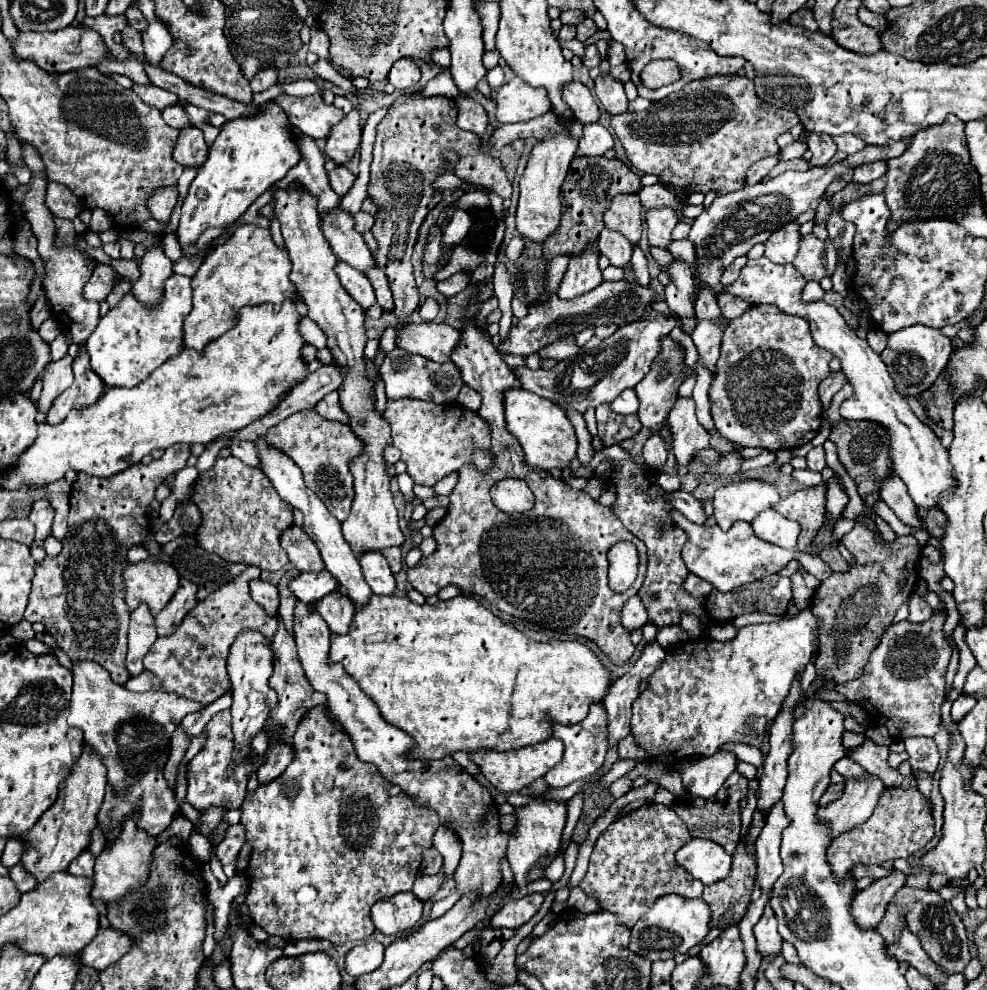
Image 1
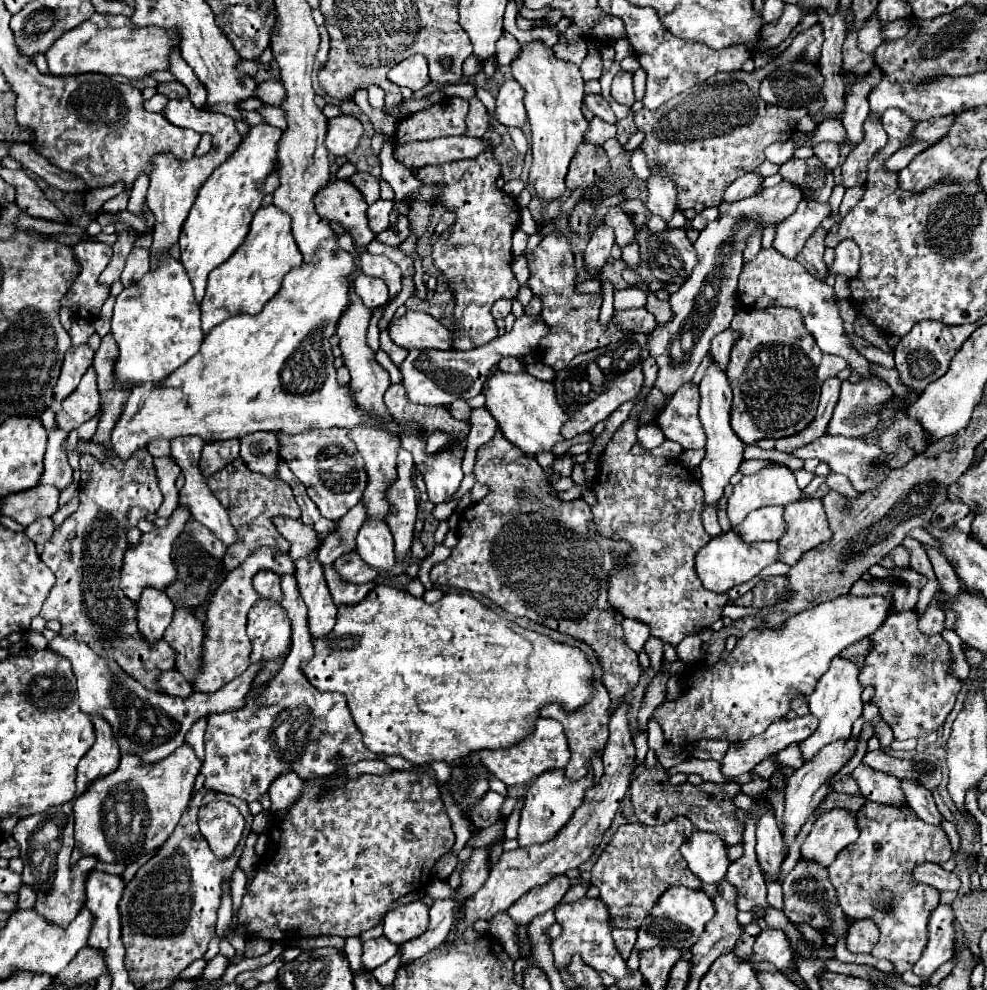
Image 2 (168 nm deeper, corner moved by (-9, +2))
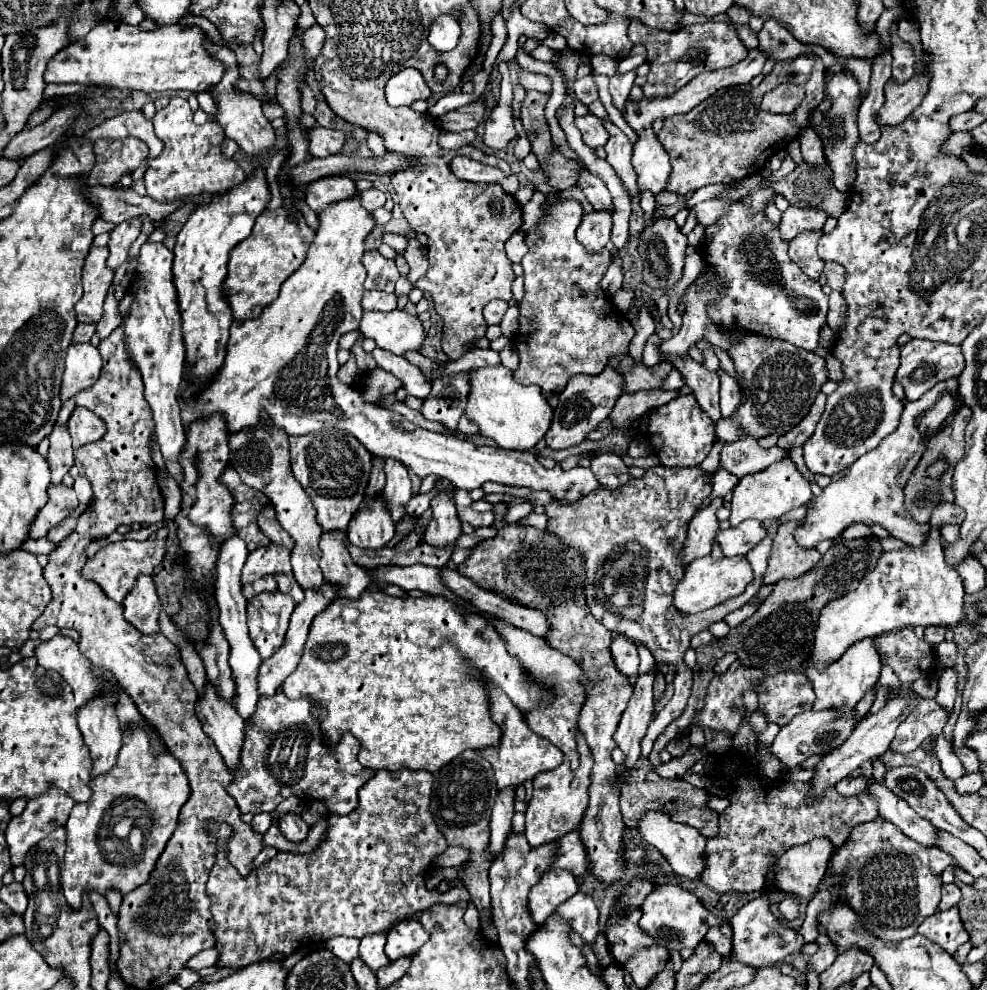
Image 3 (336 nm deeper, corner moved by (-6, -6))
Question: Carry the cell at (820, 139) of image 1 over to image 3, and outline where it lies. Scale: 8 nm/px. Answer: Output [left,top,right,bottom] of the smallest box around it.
[800,129,826,165]

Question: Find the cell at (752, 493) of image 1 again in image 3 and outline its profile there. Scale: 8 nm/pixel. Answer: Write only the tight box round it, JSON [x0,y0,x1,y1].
[730,459,812,527]

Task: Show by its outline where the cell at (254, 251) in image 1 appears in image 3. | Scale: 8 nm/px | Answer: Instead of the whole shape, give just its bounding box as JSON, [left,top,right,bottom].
[224,207,314,319]

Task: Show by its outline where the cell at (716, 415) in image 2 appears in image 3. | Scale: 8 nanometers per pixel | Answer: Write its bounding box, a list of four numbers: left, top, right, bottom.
[682,497,724,561]

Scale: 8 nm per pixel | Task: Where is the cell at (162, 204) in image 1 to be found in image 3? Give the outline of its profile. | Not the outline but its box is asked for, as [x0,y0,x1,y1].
[144,97,246,237]

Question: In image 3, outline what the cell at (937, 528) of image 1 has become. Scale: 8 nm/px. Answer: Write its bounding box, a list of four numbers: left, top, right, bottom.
[930,503,964,527]

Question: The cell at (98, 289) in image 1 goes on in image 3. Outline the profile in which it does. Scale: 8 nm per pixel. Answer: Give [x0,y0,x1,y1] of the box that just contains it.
[106,219,142,271]

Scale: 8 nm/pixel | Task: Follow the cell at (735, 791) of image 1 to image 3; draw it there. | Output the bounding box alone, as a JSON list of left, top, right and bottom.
[620,757,718,837]

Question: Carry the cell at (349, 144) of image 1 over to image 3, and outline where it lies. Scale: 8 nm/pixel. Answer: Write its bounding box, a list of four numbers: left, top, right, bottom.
[310,127,346,157]

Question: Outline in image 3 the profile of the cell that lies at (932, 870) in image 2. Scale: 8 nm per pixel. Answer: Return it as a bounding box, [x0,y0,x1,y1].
[940,883,960,909]

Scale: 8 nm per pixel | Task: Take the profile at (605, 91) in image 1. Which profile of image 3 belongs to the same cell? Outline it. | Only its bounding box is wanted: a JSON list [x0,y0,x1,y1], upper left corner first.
[610,71,636,113]

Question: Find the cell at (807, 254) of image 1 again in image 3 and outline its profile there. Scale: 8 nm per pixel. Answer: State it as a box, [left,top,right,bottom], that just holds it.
[790,231,824,279]

